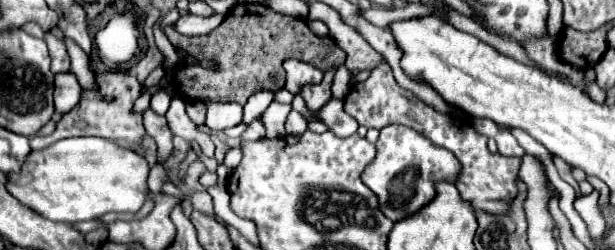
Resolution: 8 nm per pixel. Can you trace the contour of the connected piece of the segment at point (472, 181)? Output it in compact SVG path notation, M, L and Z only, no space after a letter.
M382 64L370 72L364 82L358 82L350 88L344 98L344 110L358 120L358 124L366 128L382 130L388 124L408 126L422 136L426 136L432 144L450 150L460 160L460 176L456 178L456 188L464 200L470 200L474 210L486 210L492 214L502 214L510 208L512 198L516 196L516 172L520 170L520 158L506 158L502 154L490 154L486 148L488 138L478 134L472 124L454 118L450 114L442 114L430 104L416 98L410 90L404 90L394 80L394 74L388 64Z

